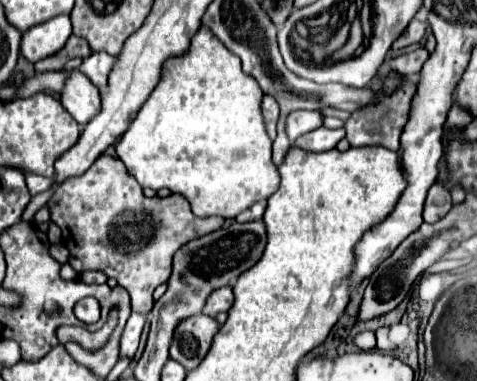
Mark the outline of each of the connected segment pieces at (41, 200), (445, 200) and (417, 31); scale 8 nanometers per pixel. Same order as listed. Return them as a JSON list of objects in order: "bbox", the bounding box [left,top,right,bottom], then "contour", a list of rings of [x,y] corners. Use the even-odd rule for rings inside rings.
[{"bbox":[22,188,54,222],"contour":[[[50,188],[31,198],[29,204],[22,214],[23,222],[31,222],[36,212],[42,208],[53,195],[54,189]]]},{"bbox":[423,186,451,224],"contour":[[[431,186],[429,196],[425,200],[425,210],[423,210],[423,220],[433,224],[441,220],[449,210],[451,210],[451,194],[447,190],[441,190],[441,186]]]},{"bbox":[393,20,427,50],"contour":[[[411,20],[411,22],[409,22],[409,26],[407,26],[407,30],[405,30],[397,40],[395,40],[393,48],[395,48],[395,50],[399,50],[399,48],[405,48],[405,46],[411,46],[411,44],[421,42],[421,40],[425,38],[425,28],[427,28],[427,24],[425,24],[425,22]]]}]

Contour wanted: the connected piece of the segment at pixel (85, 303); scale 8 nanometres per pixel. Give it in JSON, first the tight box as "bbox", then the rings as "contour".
{"bbox":[75,298,99,324],"contour":[[[83,298],[75,306],[75,316],[84,324],[95,324],[99,320],[99,304],[93,298]]]}

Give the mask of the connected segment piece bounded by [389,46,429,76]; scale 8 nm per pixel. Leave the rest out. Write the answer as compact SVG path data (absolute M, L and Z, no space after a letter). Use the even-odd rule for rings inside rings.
M425 46L409 52L409 54L401 54L397 58L389 58L389 64L393 70L397 70L399 74L405 74L405 76L415 76L419 74L423 62L429 58L429 52L425 50Z

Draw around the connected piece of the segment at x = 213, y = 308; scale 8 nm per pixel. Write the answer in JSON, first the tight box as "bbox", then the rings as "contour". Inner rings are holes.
{"bbox":[203,286,233,318],"contour":[[[223,286],[207,298],[207,304],[203,306],[203,314],[215,318],[219,312],[227,312],[231,304],[233,304],[233,290],[229,286]]]}

